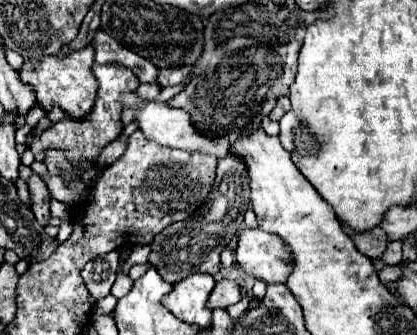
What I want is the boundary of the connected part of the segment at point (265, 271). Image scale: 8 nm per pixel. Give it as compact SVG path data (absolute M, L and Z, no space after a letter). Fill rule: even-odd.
M249 228L239 234L235 256L247 274L265 284L285 284L293 270L293 258L285 242L261 228Z

